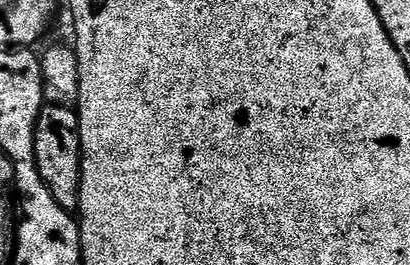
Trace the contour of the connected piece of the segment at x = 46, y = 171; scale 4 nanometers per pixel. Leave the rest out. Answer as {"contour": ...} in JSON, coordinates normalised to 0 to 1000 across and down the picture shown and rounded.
{"contour":[[[112,389],[90,449],[90,487],[80,525],[85,611],[124,747],[178,808],[198,781],[198,506],[193,442],[178,408]]]}

